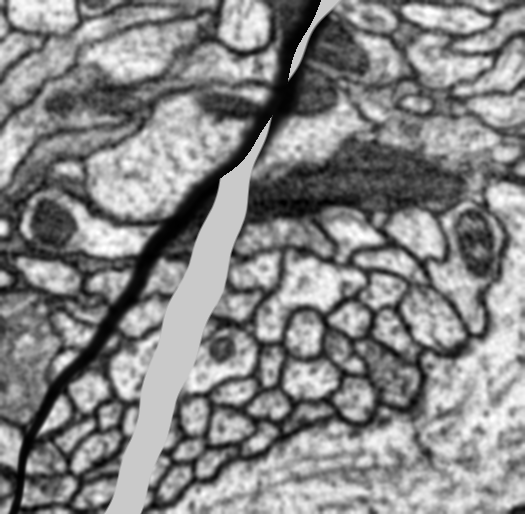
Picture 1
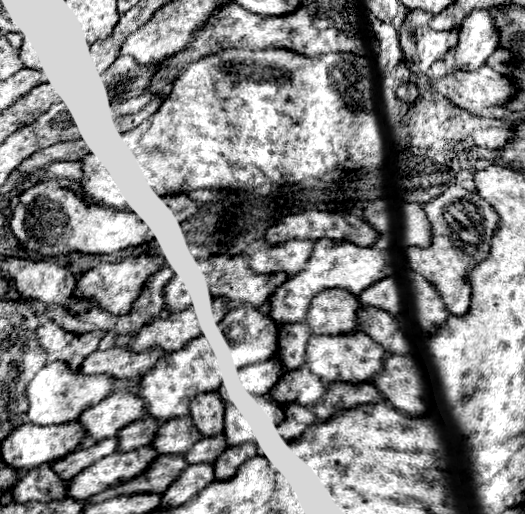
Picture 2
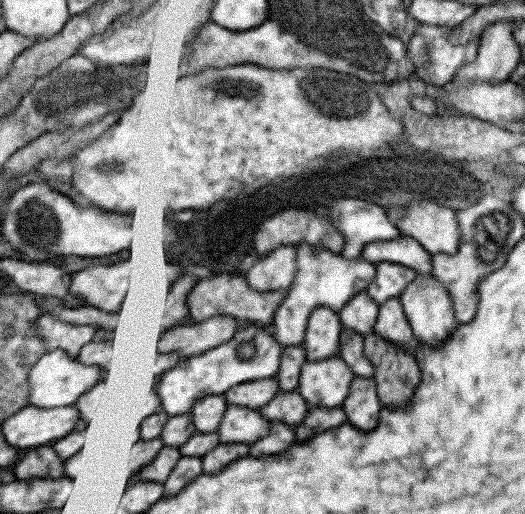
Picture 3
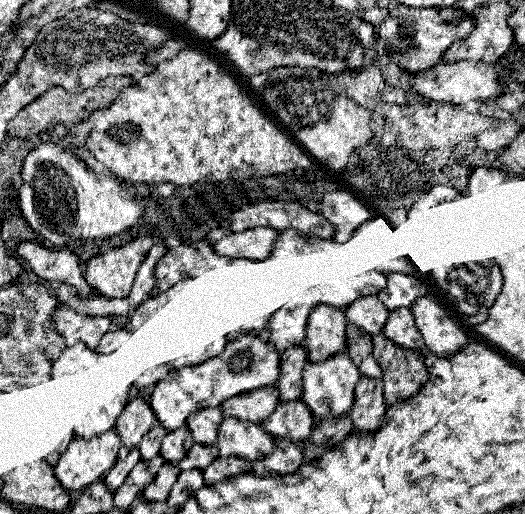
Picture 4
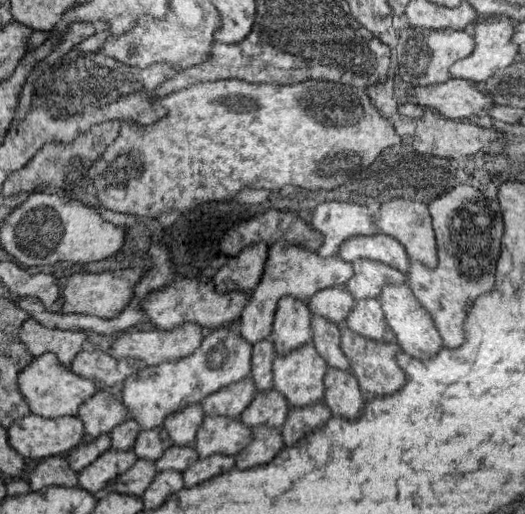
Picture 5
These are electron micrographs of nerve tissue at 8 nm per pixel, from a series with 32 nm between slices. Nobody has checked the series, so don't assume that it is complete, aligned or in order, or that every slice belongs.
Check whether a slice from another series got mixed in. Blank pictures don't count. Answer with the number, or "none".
none

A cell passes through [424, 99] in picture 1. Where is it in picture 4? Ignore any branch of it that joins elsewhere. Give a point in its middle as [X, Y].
[396, 95]

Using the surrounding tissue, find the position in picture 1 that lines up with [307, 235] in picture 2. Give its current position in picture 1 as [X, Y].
[272, 244]

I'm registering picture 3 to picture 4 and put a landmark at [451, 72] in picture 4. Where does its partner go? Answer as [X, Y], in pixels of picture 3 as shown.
[468, 87]

